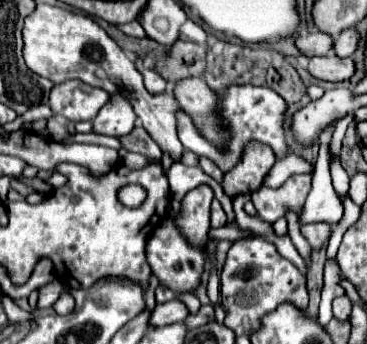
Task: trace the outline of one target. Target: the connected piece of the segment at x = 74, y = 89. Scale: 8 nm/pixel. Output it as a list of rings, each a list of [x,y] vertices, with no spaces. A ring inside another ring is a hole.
[[[65,81],[53,85],[49,95],[49,107],[55,115],[63,115],[69,121],[91,121],[97,111],[109,103],[109,93],[91,87],[81,81]]]

